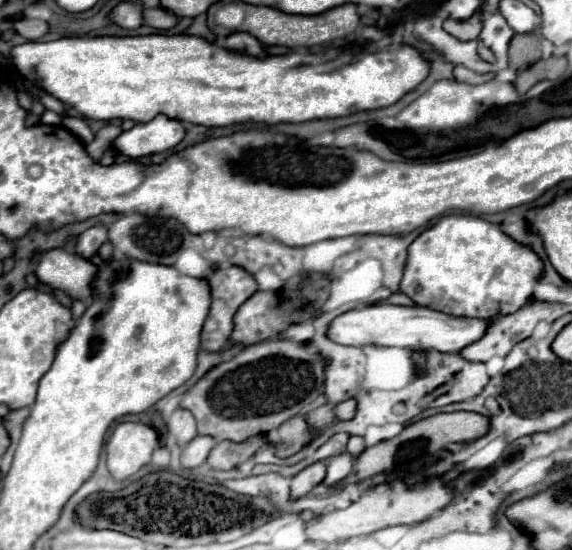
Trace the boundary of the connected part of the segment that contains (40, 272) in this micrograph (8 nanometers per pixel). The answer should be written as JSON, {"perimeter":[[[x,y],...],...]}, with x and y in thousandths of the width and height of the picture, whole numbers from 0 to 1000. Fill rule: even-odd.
{"perimeter":[[[86,453],[61,460],[54,471],[61,500],[72,515],[121,533],[128,544],[156,540],[156,507],[170,485],[135,460],[117,460],[114,453]]]}

